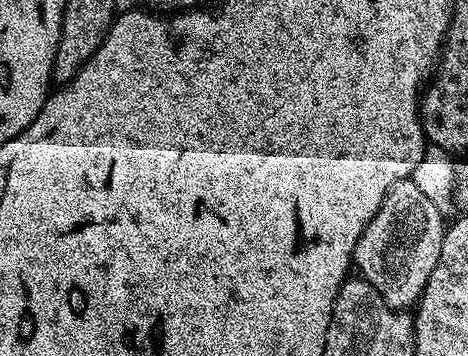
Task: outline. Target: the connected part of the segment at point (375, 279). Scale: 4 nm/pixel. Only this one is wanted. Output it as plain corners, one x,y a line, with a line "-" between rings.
411,179
399,181
386,191
377,213
367,223
353,252
353,265
389,308
398,311
408,310
421,300
421,292
427,287
427,279
431,279
431,271
435,271
439,263
446,228
446,218
437,210
435,203
431,203
431,199
427,199
427,195
423,195
423,191
419,191
419,187
415,187

